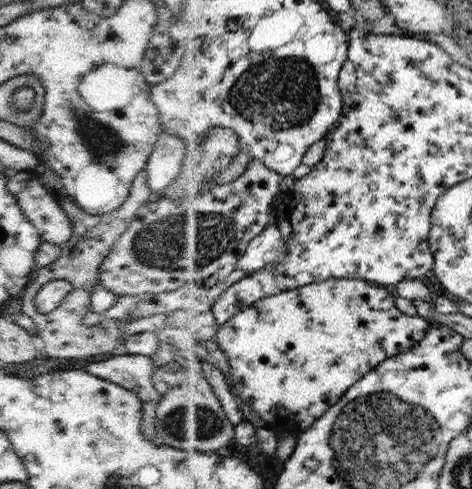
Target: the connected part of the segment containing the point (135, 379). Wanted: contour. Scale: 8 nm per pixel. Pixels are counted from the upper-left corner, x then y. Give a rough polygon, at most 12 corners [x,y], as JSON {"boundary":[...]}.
{"boundary":[[121,351],[90,363],[92,375],[133,391],[144,405],[143,434],[155,443],[162,389],[152,356]]}

